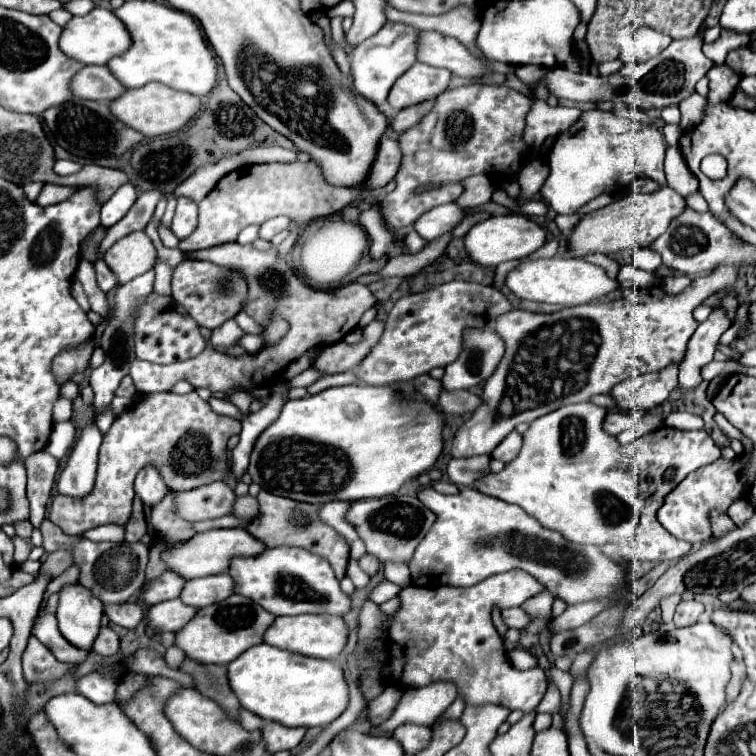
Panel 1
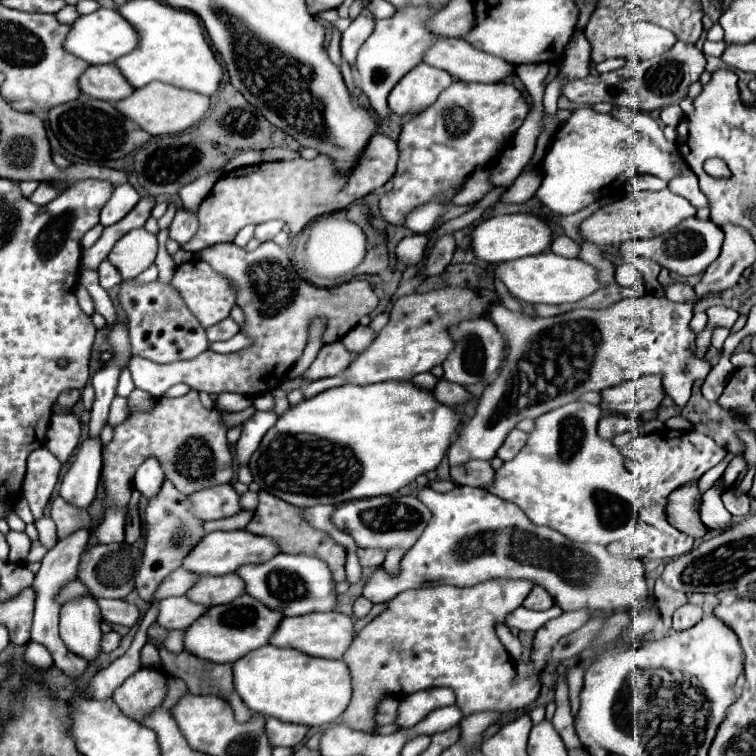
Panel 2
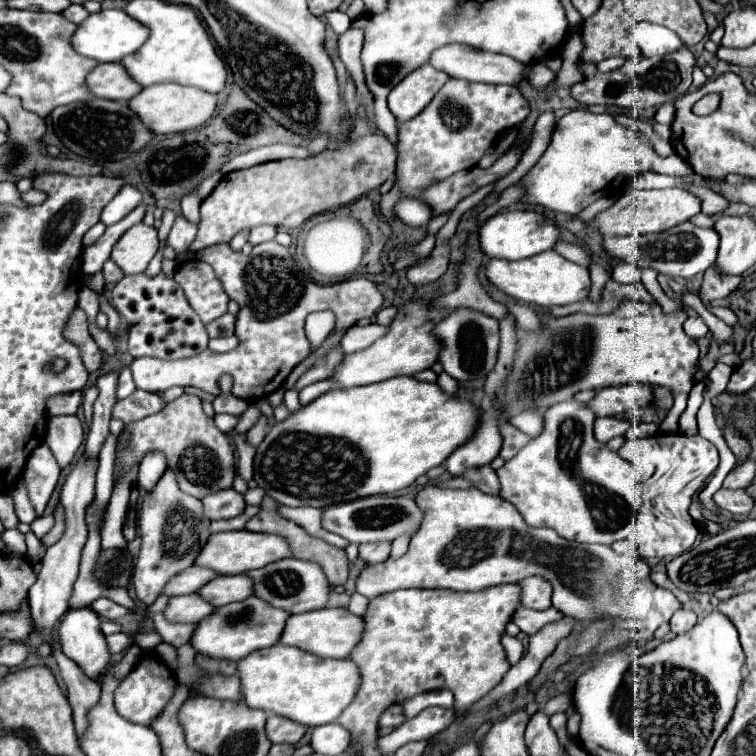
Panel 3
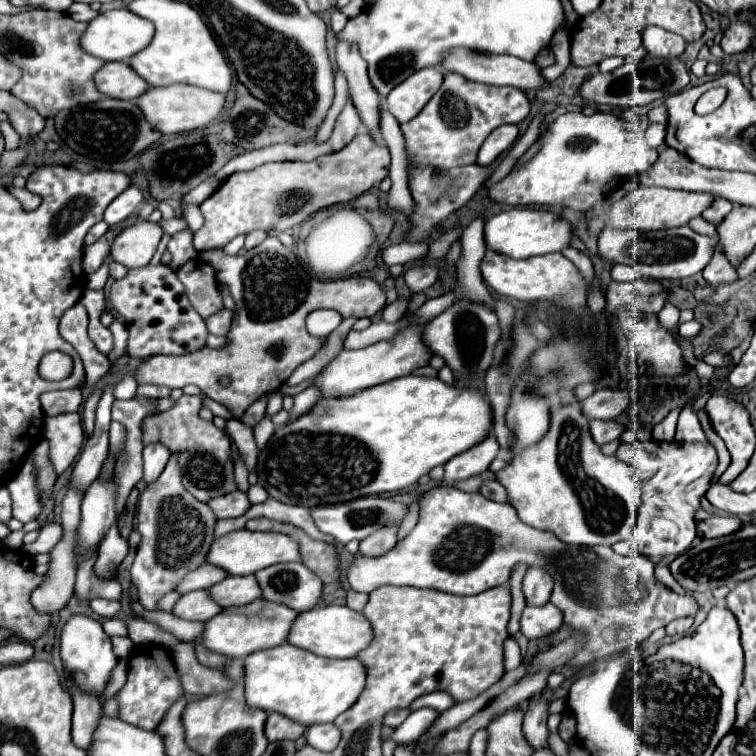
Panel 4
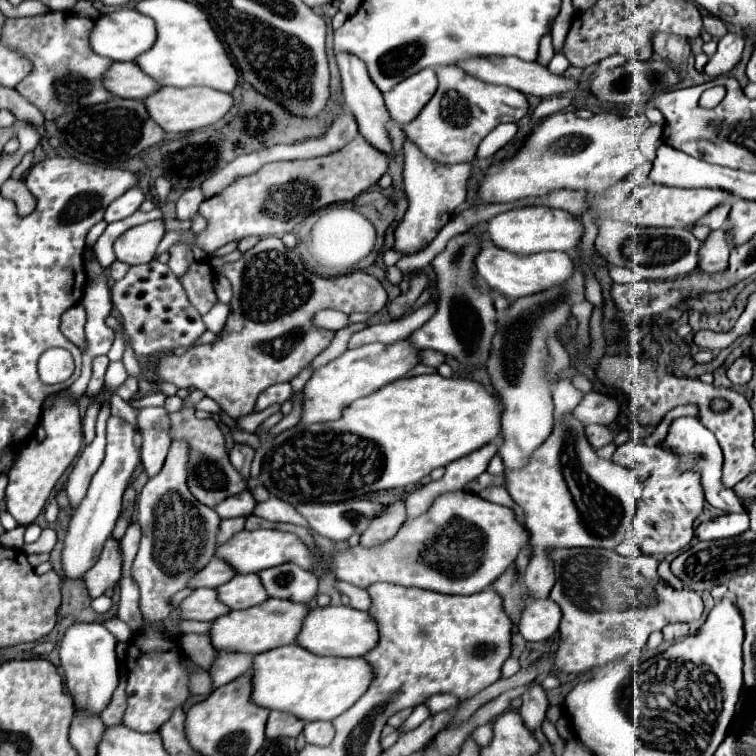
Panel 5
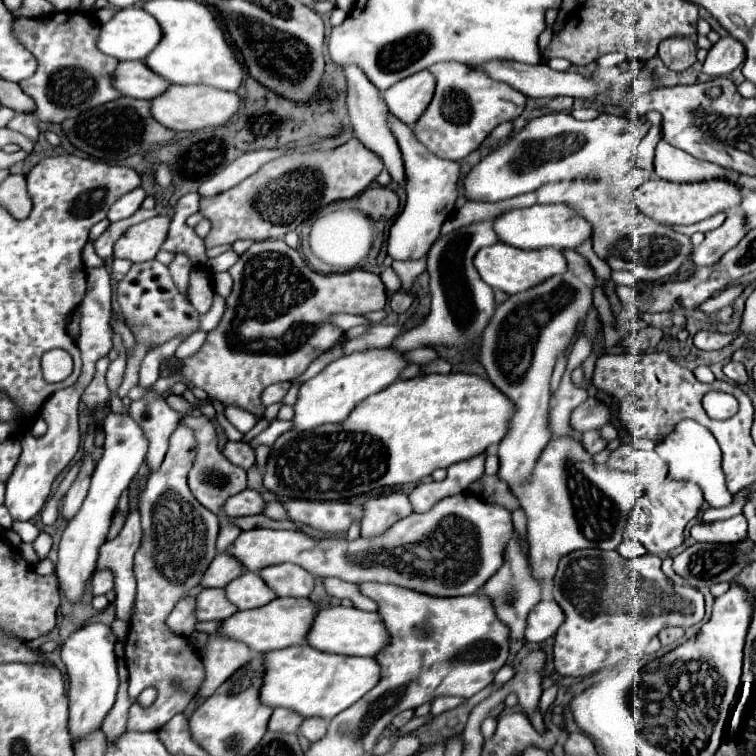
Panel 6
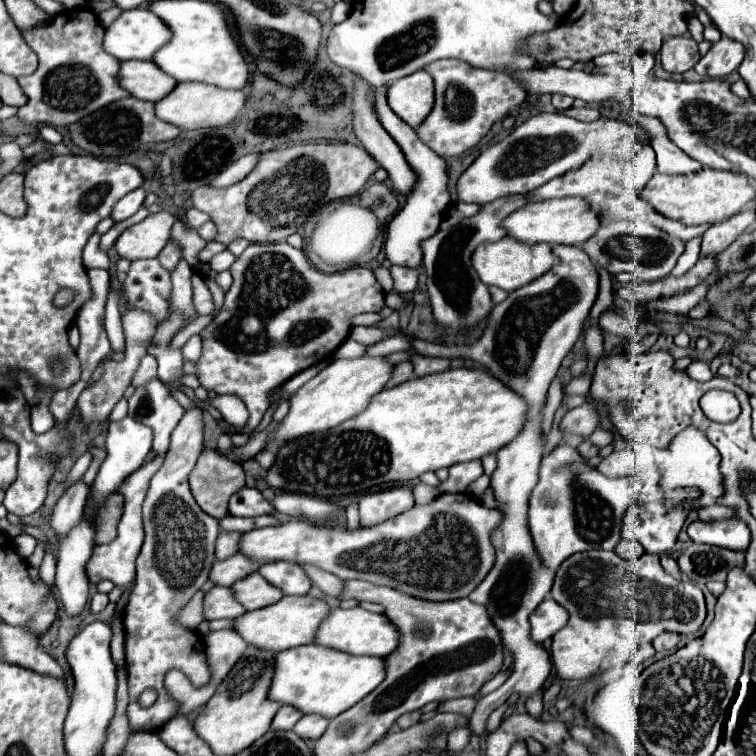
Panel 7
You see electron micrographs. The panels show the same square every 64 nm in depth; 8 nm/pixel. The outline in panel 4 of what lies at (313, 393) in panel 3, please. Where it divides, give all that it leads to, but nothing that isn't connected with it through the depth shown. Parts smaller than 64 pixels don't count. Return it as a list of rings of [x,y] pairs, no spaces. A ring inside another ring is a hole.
[[[306,388],[304,392],[296,394],[294,396],[294,408],[292,408],[292,414],[290,414],[288,422],[296,420],[298,416],[304,416],[318,402],[318,398],[320,398],[320,394],[318,394],[316,388]]]

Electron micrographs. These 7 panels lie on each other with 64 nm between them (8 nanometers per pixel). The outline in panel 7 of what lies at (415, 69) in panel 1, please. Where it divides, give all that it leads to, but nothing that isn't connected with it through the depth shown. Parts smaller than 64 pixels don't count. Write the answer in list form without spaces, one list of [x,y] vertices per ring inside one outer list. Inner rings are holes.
[[[426,70],[404,76],[388,88],[390,108],[412,128],[418,128],[434,106],[434,82]]]

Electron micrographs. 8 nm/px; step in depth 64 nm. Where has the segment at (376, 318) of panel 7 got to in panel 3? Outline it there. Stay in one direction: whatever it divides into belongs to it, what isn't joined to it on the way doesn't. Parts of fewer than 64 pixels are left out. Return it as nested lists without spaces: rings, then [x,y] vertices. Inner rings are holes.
[[[324,310],[324,312],[314,312],[306,318],[306,336],[312,342],[314,350],[324,342],[324,338],[334,330],[334,314]]]

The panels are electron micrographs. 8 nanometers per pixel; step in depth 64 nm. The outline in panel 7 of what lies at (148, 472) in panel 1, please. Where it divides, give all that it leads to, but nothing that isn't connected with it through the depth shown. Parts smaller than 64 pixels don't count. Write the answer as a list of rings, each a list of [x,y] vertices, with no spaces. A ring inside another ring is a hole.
[[[158,378],[138,386],[128,398],[128,416],[154,428],[154,454],[164,454],[168,450],[170,434],[182,414],[184,408],[170,394],[170,388]]]

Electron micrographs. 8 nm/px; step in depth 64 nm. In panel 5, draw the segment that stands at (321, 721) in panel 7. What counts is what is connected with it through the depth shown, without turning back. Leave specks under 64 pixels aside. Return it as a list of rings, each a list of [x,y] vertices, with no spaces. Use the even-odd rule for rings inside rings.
[[[320,720],[318,722],[306,722],[302,734],[306,736],[308,744],[322,746],[322,744],[330,744],[332,742],[334,728],[332,728],[330,722],[320,722]]]

